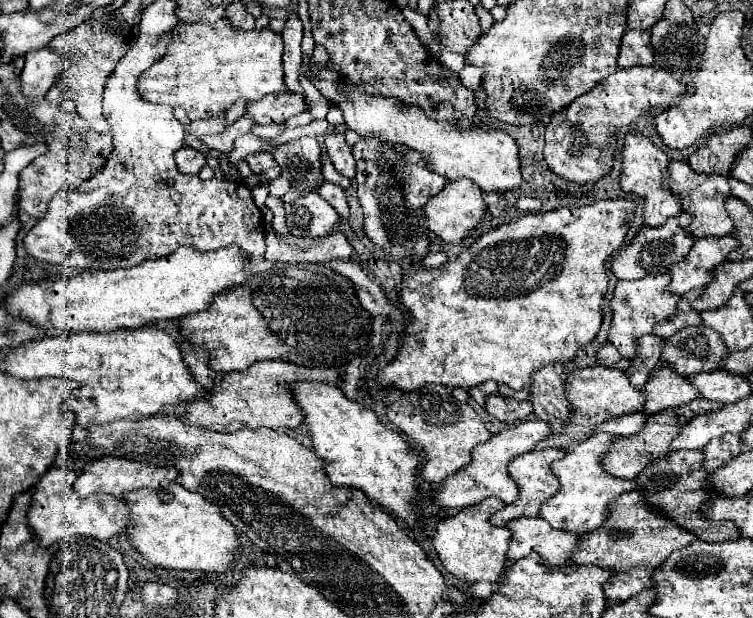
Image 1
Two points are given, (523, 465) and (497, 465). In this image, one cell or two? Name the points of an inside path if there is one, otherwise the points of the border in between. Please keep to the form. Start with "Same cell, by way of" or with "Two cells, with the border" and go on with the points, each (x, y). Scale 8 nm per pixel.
Two cells, with the border (506, 505), (515, 503), (519, 498), (519, 484), (511, 477), (508, 470), (511, 461), (515, 457), (535, 449)

